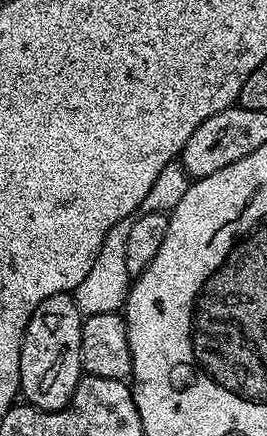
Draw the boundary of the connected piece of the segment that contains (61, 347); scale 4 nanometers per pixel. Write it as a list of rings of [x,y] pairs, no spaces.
[[[69,294],[47,296],[39,308],[31,316],[25,329],[21,355],[19,356],[19,372],[21,373],[20,393],[28,405],[34,406],[38,412],[52,412],[62,410],[73,398],[78,382],[83,377],[81,369],[81,323],[83,315],[74,304]]]

